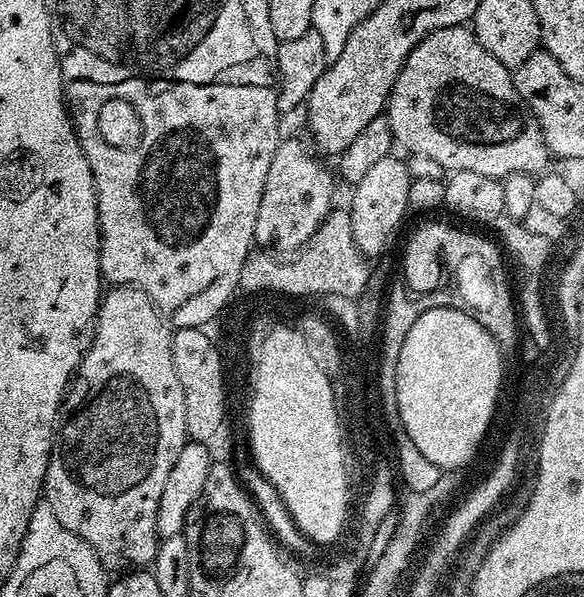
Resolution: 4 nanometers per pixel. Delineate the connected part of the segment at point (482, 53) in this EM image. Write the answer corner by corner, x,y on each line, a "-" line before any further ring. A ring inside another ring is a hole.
458,24
429,33
407,55
391,86
391,93
387,95
385,115
392,141
398,147
400,144
404,153
433,158
433,162
440,164
448,173
472,172
496,178
514,172
542,173
548,167
549,153
539,129
525,119
524,109
511,81
512,75
512,69
486,52
470,27

